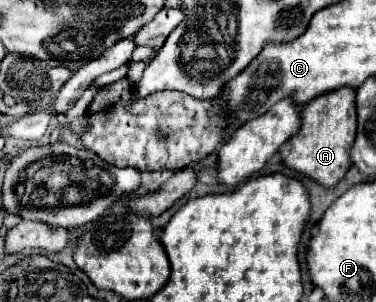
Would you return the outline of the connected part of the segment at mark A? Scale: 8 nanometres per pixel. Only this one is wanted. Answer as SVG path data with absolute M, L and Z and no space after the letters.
M340 87L330 93L318 95L306 107L302 109L302 127L300 131L290 139L290 143L284 143L280 149L280 155L284 163L300 171L324 187L334 187L338 181L344 179L346 171L350 169L350 147L354 143L356 135L356 107L354 107L356 89Z

